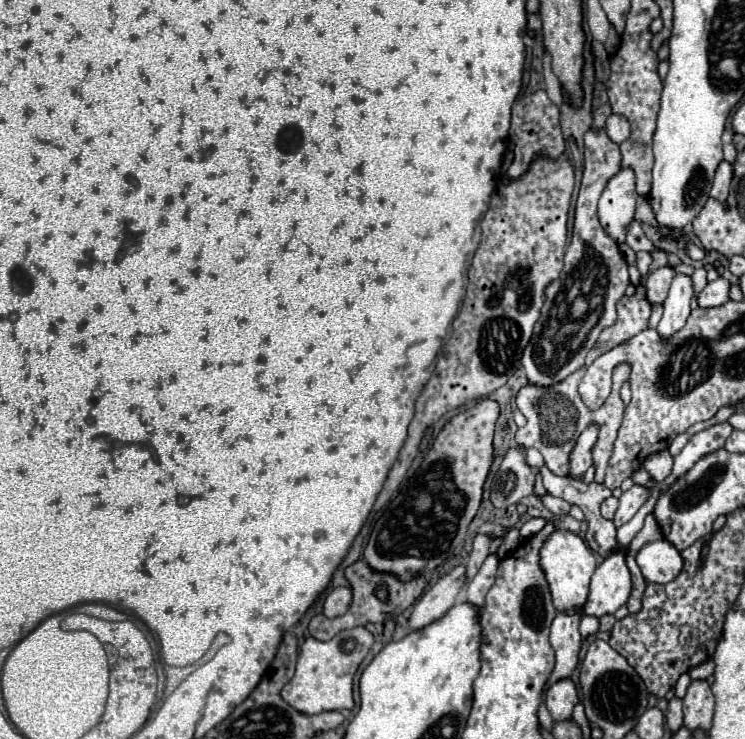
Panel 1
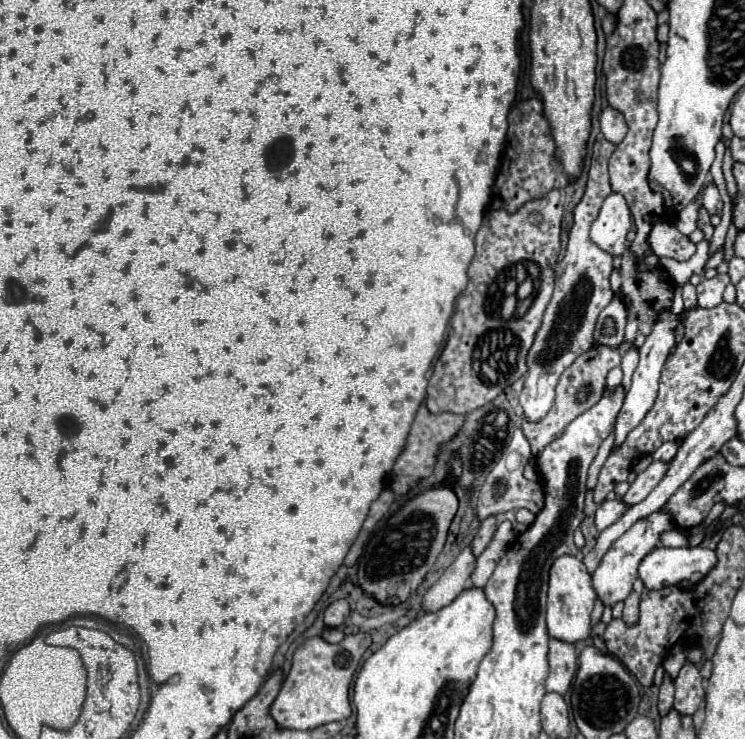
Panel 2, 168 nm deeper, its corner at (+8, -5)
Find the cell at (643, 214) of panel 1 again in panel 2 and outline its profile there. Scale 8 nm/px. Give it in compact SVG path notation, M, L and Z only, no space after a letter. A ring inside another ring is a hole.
M657 222L653 224L647 236L647 256L667 256L675 260L689 260L695 252L695 244L683 236L673 222Z

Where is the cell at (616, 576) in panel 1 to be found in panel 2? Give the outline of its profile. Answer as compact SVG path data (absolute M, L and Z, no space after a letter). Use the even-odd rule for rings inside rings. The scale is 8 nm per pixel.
M655 512L643 520L639 520L633 528L629 528L611 548L609 552L603 556L601 564L597 566L597 570L591 574L591 584L593 584L593 590L597 592L597 598L605 604L605 606L615 606L617 602L623 602L629 592L631 592L631 586L637 578L637 566L639 562L653 550L659 546L659 534L665 532L665 530L671 530L675 528L673 526L673 520L669 514L665 512Z

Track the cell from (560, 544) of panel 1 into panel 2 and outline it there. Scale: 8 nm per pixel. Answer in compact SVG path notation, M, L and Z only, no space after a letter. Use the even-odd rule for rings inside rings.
M563 554L559 556L551 570L549 570L549 596L547 596L547 628L549 636L565 642L579 642L589 638L591 634L591 610L597 594L591 588L591 576L585 568L585 564L573 556L573 554Z

